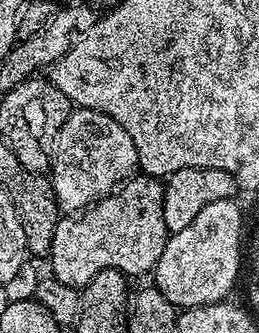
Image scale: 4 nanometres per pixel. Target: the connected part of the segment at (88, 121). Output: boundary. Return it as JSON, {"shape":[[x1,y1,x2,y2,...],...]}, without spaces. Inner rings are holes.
{"shape":[[76,107,61,126,51,154,49,179,59,211,75,214,92,205,96,200,112,193,139,168,133,138,113,118,92,108]]}

